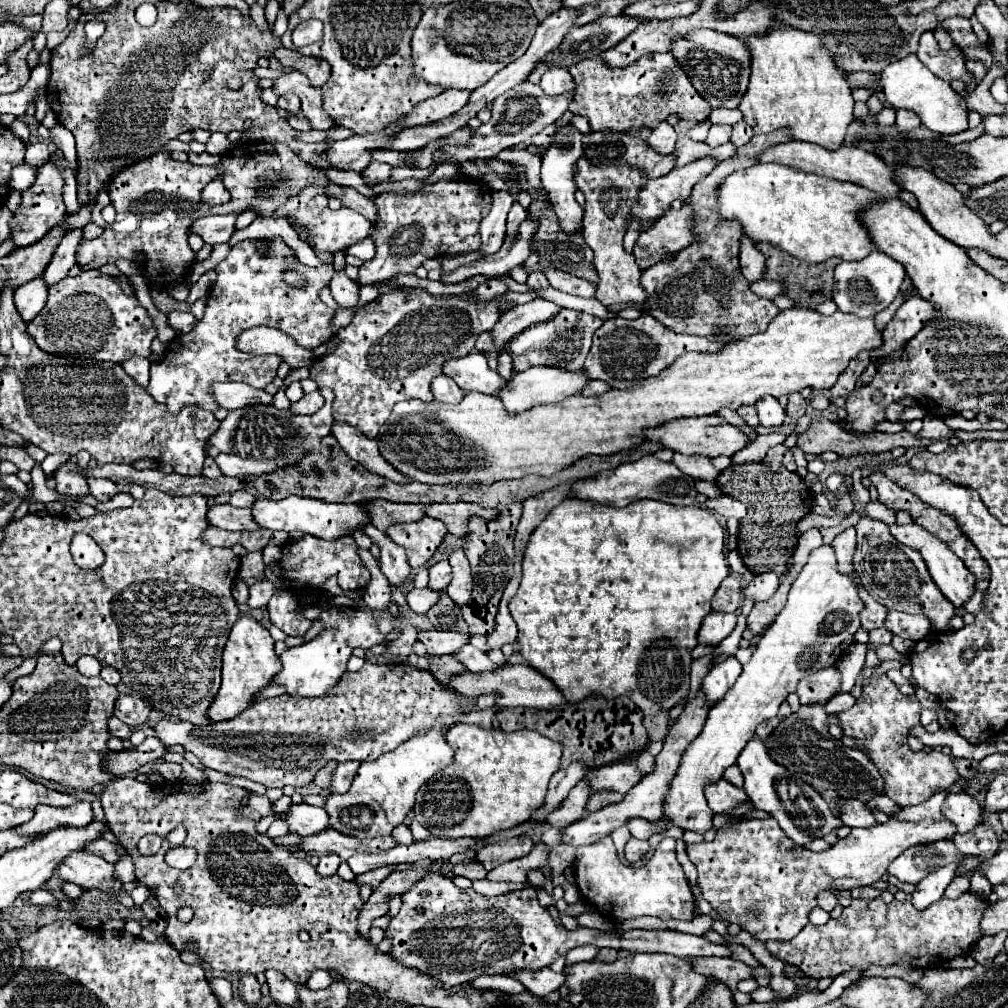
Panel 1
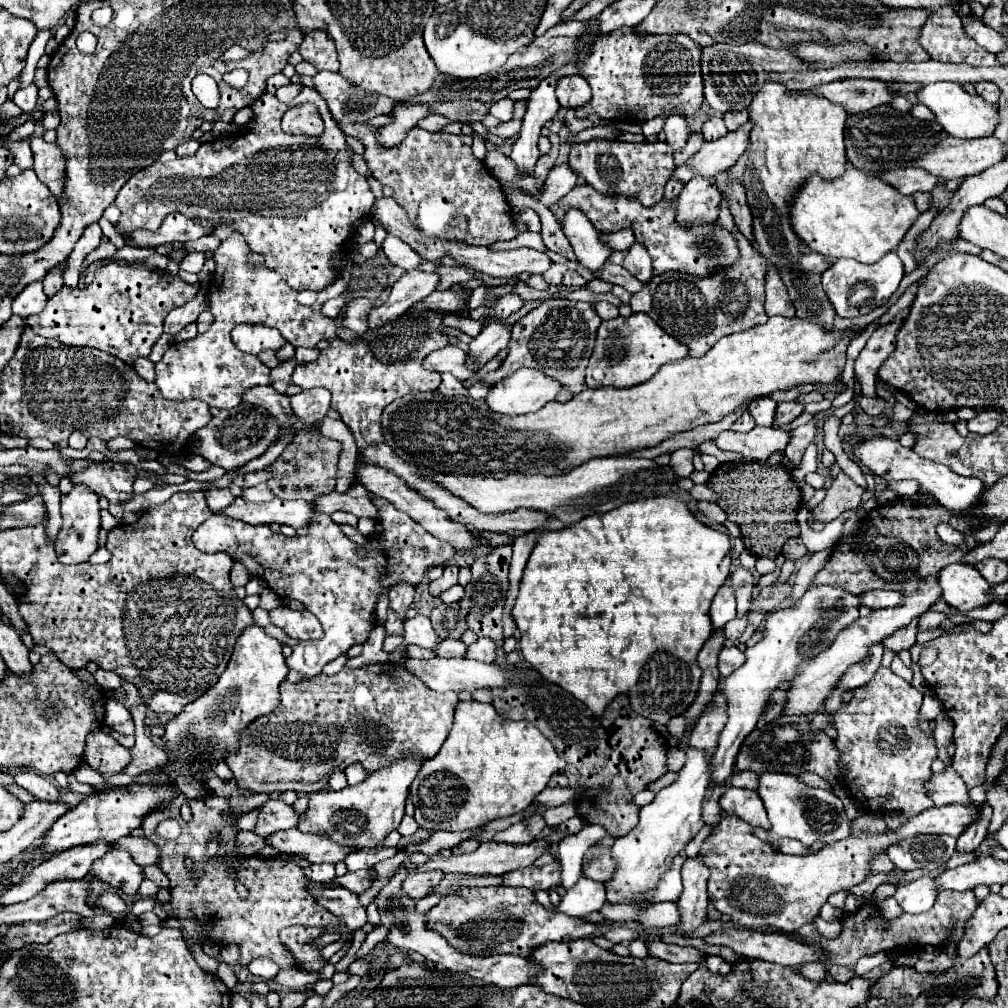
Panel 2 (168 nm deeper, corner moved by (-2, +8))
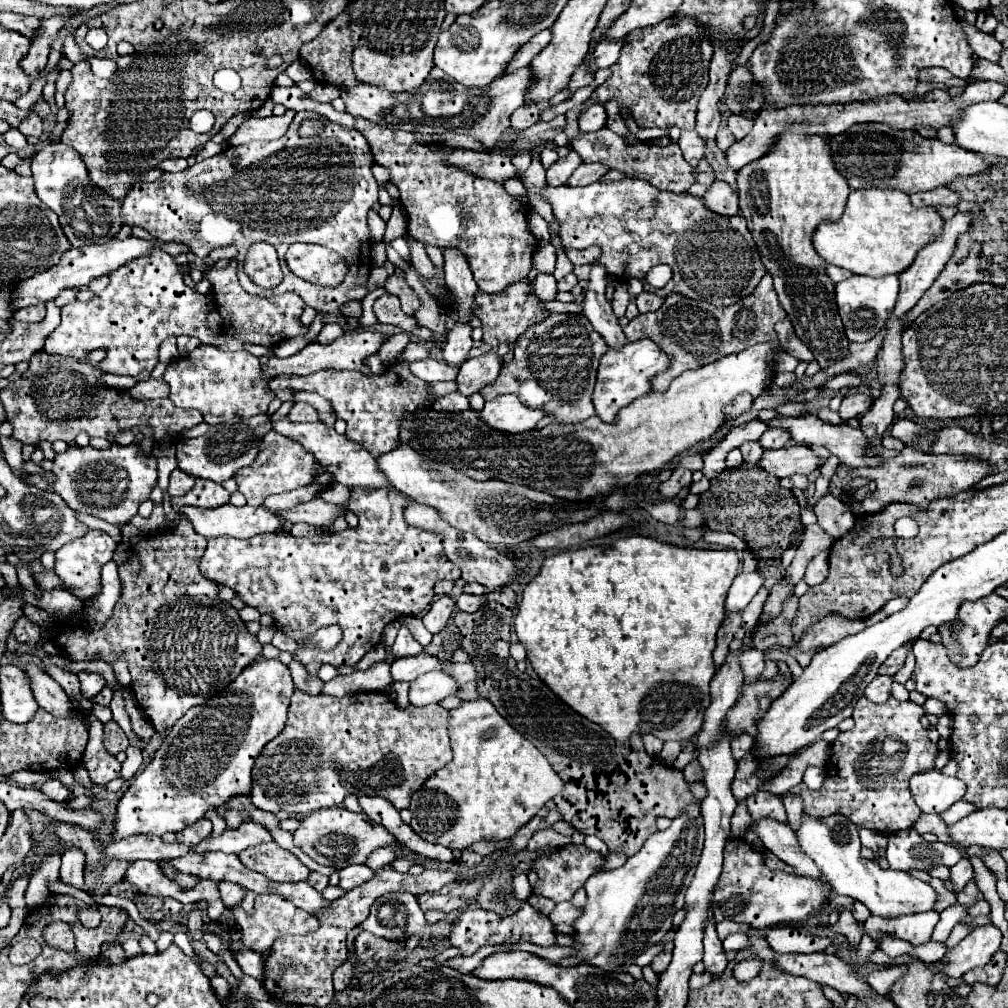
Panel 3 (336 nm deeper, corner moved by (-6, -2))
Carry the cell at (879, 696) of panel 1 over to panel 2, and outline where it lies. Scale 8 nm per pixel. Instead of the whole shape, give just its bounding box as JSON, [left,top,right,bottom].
[834,666,936,818]

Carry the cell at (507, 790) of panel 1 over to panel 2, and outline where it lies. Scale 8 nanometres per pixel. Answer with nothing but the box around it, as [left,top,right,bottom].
[410,700,564,832]

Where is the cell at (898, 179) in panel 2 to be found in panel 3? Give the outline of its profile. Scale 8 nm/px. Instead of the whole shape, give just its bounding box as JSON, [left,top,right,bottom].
[910,186,958,208]

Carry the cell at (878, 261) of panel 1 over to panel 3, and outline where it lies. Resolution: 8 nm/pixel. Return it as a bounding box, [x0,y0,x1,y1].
[836,274,900,342]

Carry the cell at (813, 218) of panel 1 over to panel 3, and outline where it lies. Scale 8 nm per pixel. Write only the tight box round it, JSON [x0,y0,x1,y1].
[812,190,942,276]

